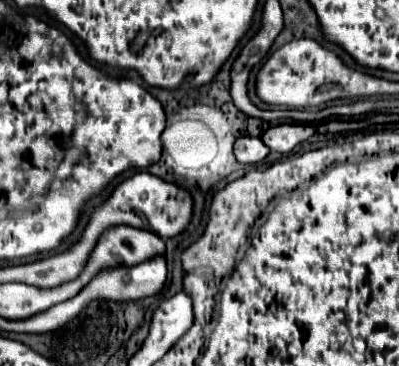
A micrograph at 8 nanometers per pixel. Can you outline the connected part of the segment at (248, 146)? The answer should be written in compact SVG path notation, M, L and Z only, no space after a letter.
M241 137L235 143L235 157L239 163L259 163L269 155L269 147L257 137Z

